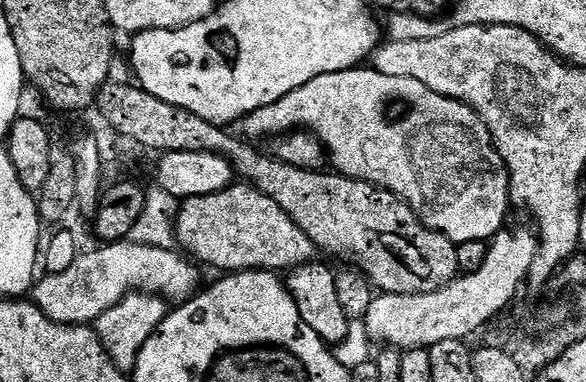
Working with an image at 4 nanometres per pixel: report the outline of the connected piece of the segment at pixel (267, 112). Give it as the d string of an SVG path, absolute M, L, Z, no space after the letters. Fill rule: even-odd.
M361 65L353 67L351 71L335 71L334 73L326 73L322 77L314 77L310 81L306 81L306 85L286 93L286 97L282 97L262 109L244 116L243 119L239 120L238 127L241 127L245 131L243 134L252 141L260 141L256 139L264 139L267 135L275 137L301 129L311 131L324 144L327 154L330 156L330 163L336 166L333 168L339 174L351 179L361 179L367 183L374 184L375 187L385 187L387 191L394 193L402 201L409 203L414 209L416 216L427 227L442 233L446 237L450 237L452 243L459 245L466 241L491 241L495 239L498 232L505 230L506 227L504 218L508 215L508 207L510 208L512 180L508 174L508 166L504 163L502 156L500 156L496 148L496 142L492 139L492 133L488 126L485 125L482 116L473 107L454 101L450 97L442 97L442 93L434 93L434 89L430 89L430 85L422 85L422 81L414 81L414 77L386 77L386 73L378 73L376 70L369 68L367 71L366 68L367 66ZM396 102L405 103L408 106L408 112L397 123L392 119L388 119L388 103Z

